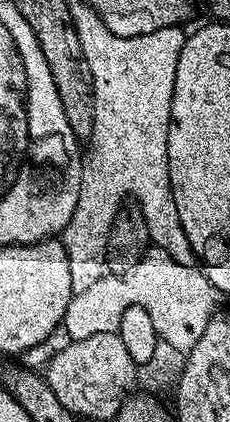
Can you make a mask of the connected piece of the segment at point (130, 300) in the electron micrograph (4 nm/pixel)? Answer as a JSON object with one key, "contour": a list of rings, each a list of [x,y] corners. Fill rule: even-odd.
{"contour":[[[156,248],[146,250],[144,256],[124,276],[106,276],[95,280],[91,288],[74,294],[63,323],[65,338],[78,342],[99,332],[117,333],[120,317],[132,305],[141,305],[151,316],[155,332],[165,346],[188,352],[203,336],[211,317],[209,311],[211,287],[205,271],[197,266],[184,266],[169,258],[167,252]]]}

